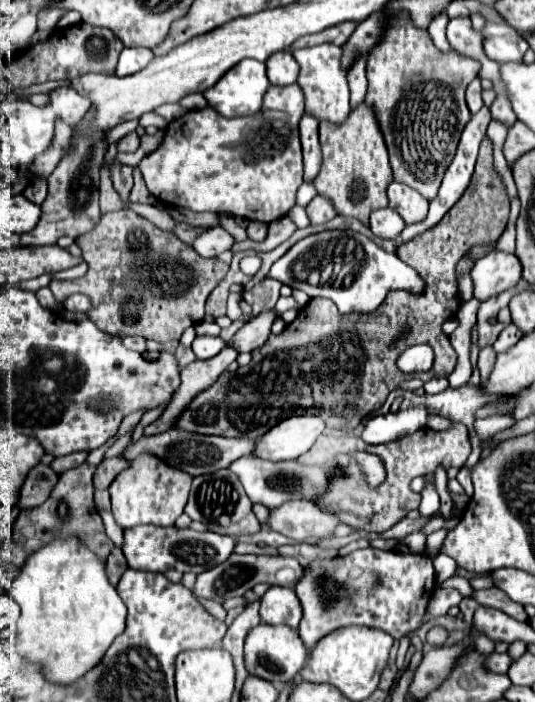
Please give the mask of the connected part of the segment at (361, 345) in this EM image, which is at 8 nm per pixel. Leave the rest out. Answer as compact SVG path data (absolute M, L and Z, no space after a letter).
M483 138L479 148L479 158L475 166L475 174L471 178L469 188L465 190L463 198L445 214L445 218L425 234L413 238L405 246L399 248L401 260L425 278L425 294L413 296L401 290L389 292L385 302L371 314L341 314L333 300L327 298L315 298L299 312L299 316L281 332L281 334L269 334L267 342L253 350L253 360L239 368L237 372L223 372L221 378L205 392L201 392L191 406L181 414L177 428L197 434L215 434L215 436L229 436L229 438L261 438L269 428L273 428L277 422L285 420L287 416L297 414L315 414L315 416L337 416L337 424L333 428L339 430L353 430L361 424L365 416L371 412L377 412L391 390L395 390L405 378L413 378L413 374L403 374L395 360L403 350L415 344L429 344L435 352L435 364L433 370L427 374L421 374L423 380L429 380L433 376L449 376L457 364L457 354L449 342L449 336L443 332L443 322L449 318L455 318L461 298L457 292L455 282L455 266L461 260L461 256L473 246L473 244L487 244L499 238L509 218L509 196L507 188L497 174L493 166L493 142L489 138Z

